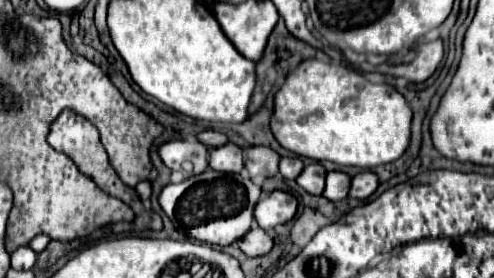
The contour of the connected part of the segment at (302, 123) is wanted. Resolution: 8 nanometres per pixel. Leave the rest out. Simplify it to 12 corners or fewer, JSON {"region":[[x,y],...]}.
{"region":[[302,60],[274,94],[282,148],[370,170],[408,148],[388,84]]}

